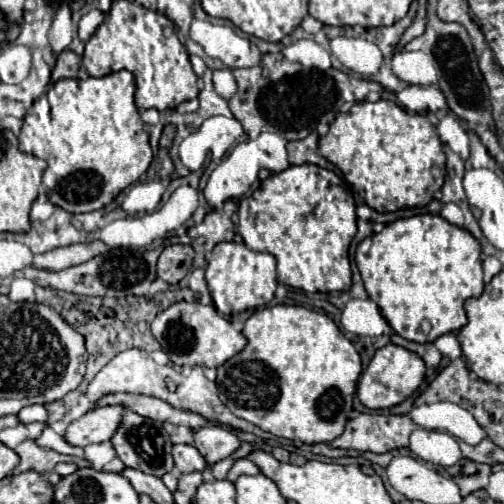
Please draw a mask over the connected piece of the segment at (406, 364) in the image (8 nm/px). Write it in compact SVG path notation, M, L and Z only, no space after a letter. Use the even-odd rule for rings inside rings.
M386 345L382 349L376 351L374 359L370 361L370 365L364 369L360 381L358 381L358 399L362 401L364 407L368 409L388 409L394 407L402 401L406 401L422 383L424 379L424 361L416 355L406 351L404 347L398 345Z

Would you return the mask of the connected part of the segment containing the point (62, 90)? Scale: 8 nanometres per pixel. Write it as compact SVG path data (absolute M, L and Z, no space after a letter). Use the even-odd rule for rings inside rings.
M118 71L100 79L88 77L74 79L68 83L66 79L56 81L50 85L45 99L42 96L34 101L32 109L24 117L24 125L18 135L20 151L32 153L48 163L42 175L42 183L48 191L48 199L54 205L70 213L88 213L102 209L112 203L122 189L136 183L138 177L146 173L152 161L152 149L148 143L148 133L144 131L144 123L134 103L134 89L134 75L130 71Z

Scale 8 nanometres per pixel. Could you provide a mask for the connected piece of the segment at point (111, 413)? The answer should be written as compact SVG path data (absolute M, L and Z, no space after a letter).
M120 405L96 407L94 411L88 411L80 419L72 421L66 427L64 439L74 447L86 447L90 443L108 441L116 431L116 425L120 425L122 413L124 413L124 407Z

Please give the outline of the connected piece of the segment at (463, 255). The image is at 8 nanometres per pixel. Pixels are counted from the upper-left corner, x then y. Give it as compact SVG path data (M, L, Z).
M414 215L386 225L384 231L366 237L358 245L356 265L368 297L380 307L384 319L400 337L414 343L432 343L440 335L460 331L466 325L464 301L484 291L480 243L466 229L444 221L440 215Z

